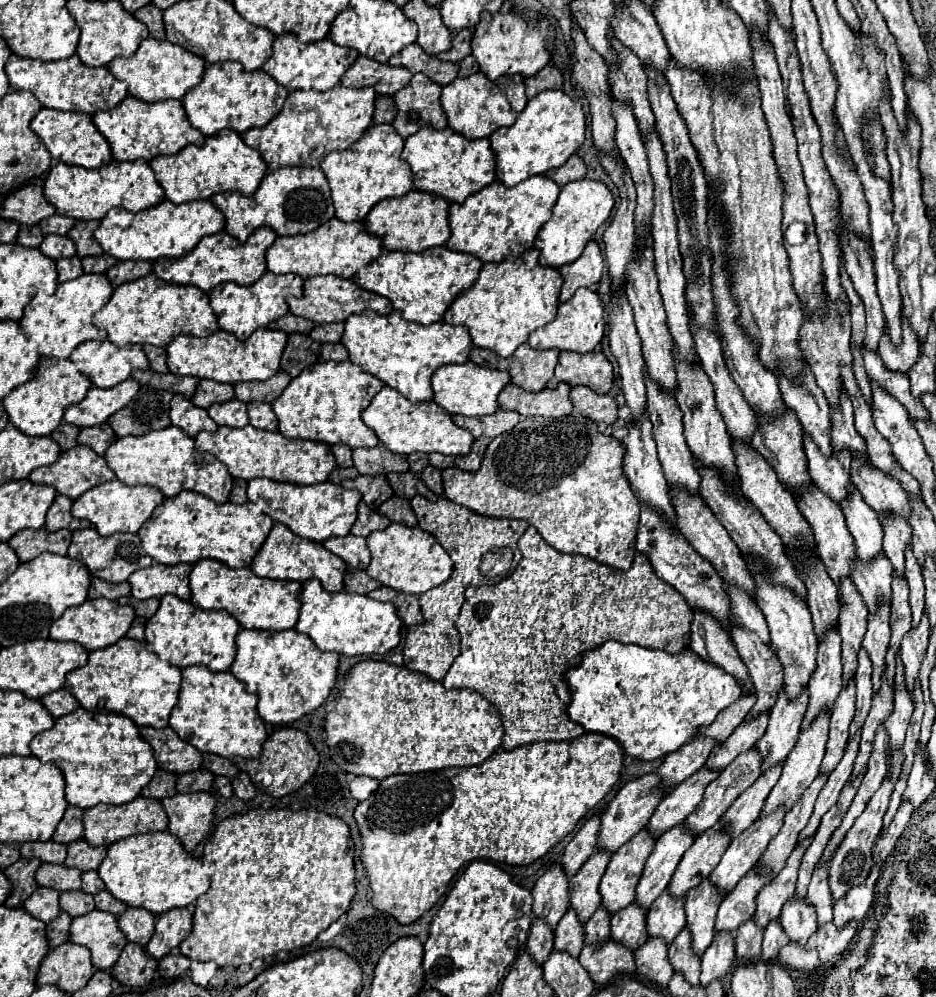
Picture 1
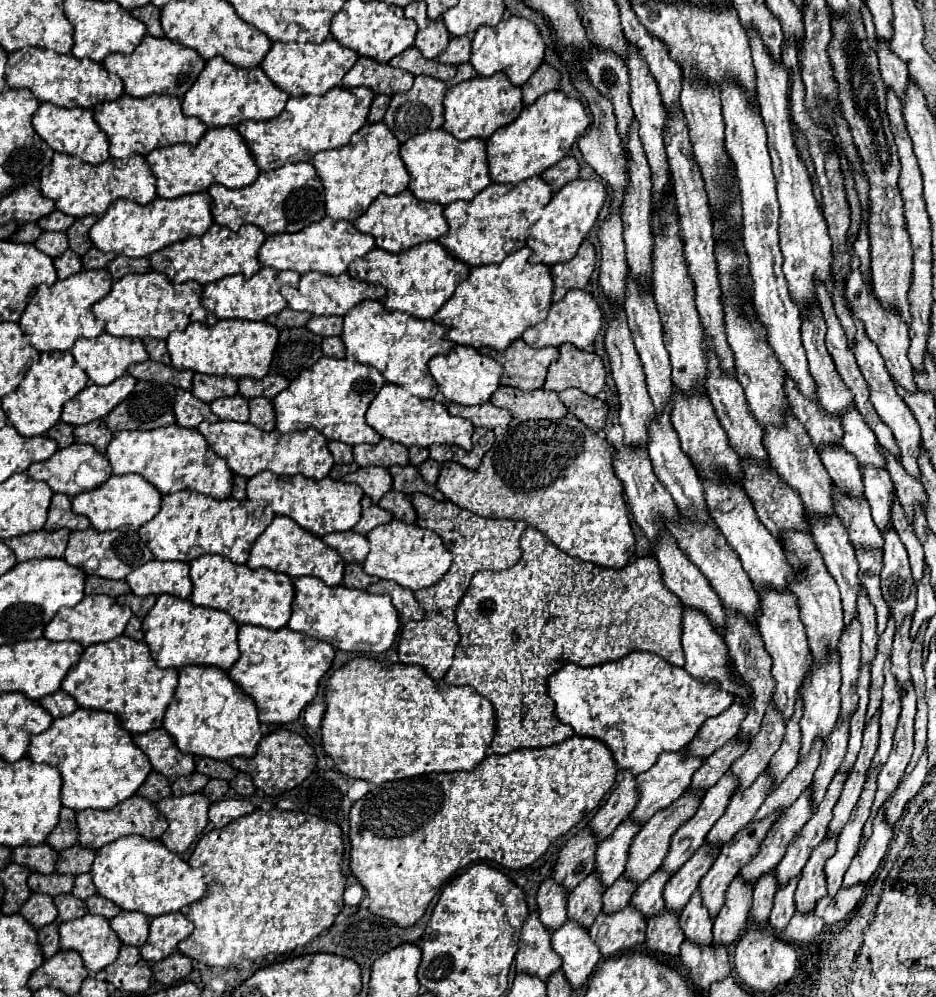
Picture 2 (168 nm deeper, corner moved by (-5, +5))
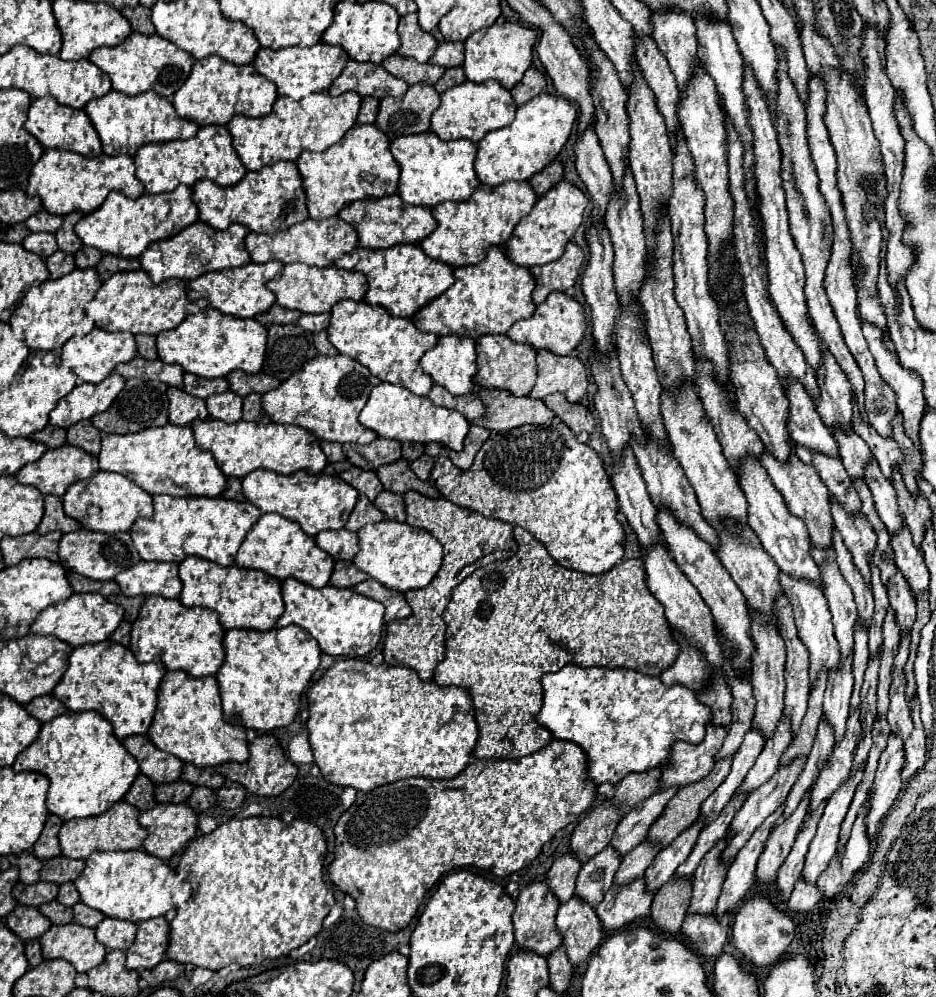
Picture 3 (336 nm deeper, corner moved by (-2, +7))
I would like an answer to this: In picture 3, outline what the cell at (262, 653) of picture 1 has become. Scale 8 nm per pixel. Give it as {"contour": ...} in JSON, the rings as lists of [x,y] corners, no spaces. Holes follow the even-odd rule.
{"contour":[[[299,626],[273,628],[269,632],[227,630],[223,648],[227,654],[217,672],[217,684],[225,720],[231,722],[241,718],[243,728],[259,732],[289,726],[289,718],[295,718],[311,674],[321,662],[321,650],[311,634]]]}

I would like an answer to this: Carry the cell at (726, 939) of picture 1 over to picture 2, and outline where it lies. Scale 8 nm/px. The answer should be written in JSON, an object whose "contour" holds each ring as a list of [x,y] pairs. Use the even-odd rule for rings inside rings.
{"contour":[[[734,878],[726,892],[726,904],[716,916],[714,922],[714,940],[712,946],[730,946],[736,942],[746,928],[748,912],[752,906],[752,886],[744,884],[740,878]]]}

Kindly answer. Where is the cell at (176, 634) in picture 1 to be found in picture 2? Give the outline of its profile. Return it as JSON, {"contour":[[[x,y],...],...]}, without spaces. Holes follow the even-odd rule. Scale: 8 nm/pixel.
{"contour":[[[162,594],[154,608],[144,618],[146,644],[160,668],[182,668],[188,664],[218,666],[222,670],[232,668],[238,660],[238,624],[226,612],[214,608],[194,606],[190,600]]]}

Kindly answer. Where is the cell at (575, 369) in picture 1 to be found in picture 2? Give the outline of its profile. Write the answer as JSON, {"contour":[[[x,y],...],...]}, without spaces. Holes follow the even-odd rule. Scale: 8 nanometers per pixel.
{"contour":[[[572,344],[560,346],[560,358],[548,368],[546,390],[562,392],[566,388],[580,388],[590,396],[596,396],[606,386],[606,366],[596,352],[580,350]]]}

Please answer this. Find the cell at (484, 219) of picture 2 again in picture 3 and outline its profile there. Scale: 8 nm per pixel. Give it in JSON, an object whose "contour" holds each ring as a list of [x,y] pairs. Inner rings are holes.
{"contour":[[[505,182],[501,186],[479,186],[467,202],[443,202],[431,208],[437,228],[419,242],[421,250],[433,260],[439,260],[451,268],[471,266],[485,258],[485,252],[491,246],[505,244],[515,224],[527,216],[537,202],[537,196],[529,182]]]}

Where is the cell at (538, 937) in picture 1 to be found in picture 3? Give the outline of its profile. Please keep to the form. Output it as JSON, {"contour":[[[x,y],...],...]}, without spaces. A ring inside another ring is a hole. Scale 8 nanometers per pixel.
{"contour":[[[571,852],[563,854],[553,862],[547,874],[547,884],[553,890],[553,894],[559,898],[559,902],[567,902],[573,896],[579,868],[581,868],[581,862]]]}

